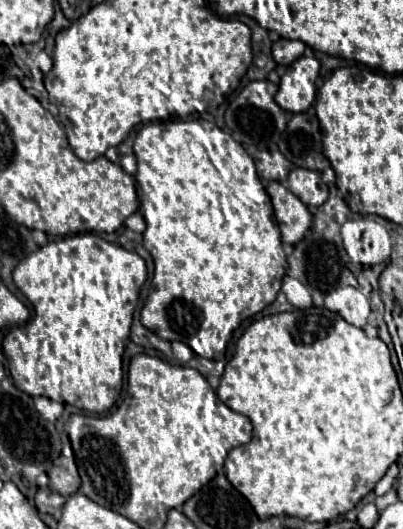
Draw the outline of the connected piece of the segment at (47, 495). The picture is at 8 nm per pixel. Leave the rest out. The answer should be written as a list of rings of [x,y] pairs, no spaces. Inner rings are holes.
[[[46,487],[46,489],[38,489],[34,501],[36,501],[36,507],[40,513],[54,513],[54,509],[62,507],[66,499],[60,493],[54,493]]]

